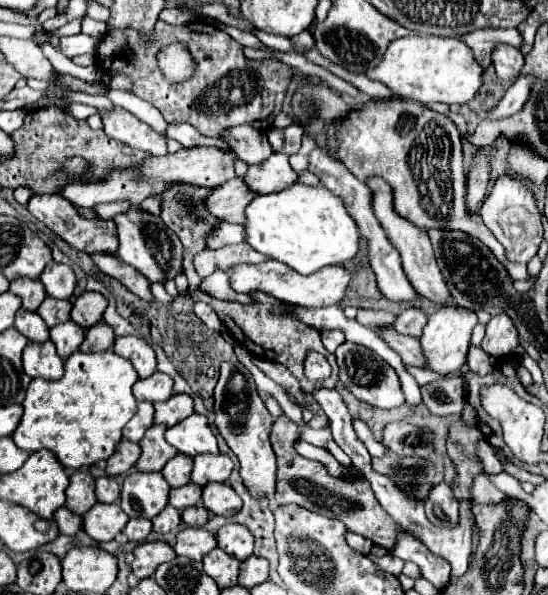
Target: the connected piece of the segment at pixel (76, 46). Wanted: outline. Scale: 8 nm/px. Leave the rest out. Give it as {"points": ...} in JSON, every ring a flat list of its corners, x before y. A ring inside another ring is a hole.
{"points":[[84,33,60,39,60,51,68,57,82,55,82,53,96,53,96,49,98,49,98,41,90,35,84,35]]}

